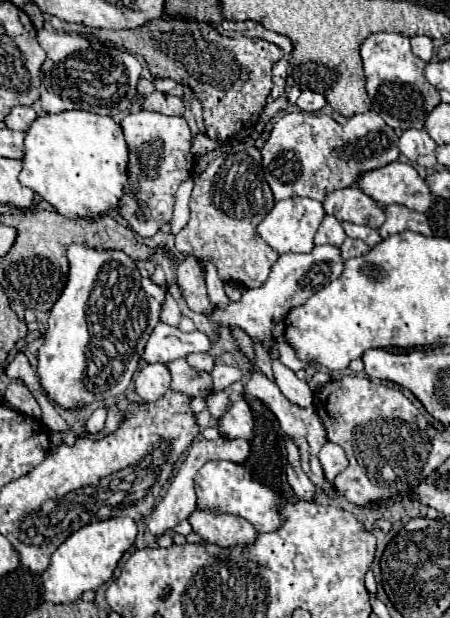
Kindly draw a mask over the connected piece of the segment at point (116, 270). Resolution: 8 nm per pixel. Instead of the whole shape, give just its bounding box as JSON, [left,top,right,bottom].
[38,244,164,410]

